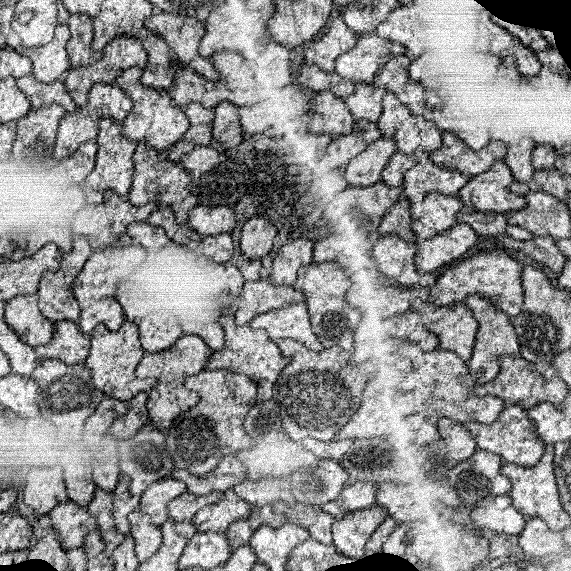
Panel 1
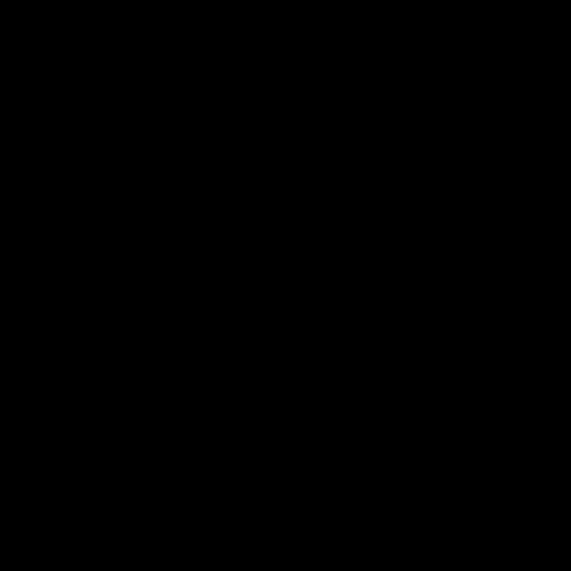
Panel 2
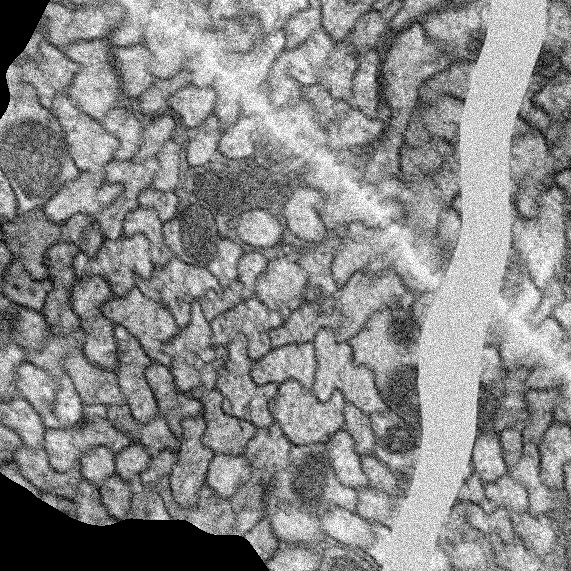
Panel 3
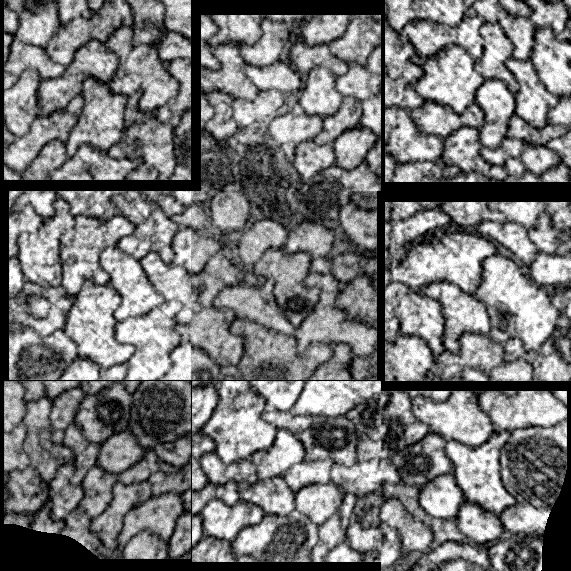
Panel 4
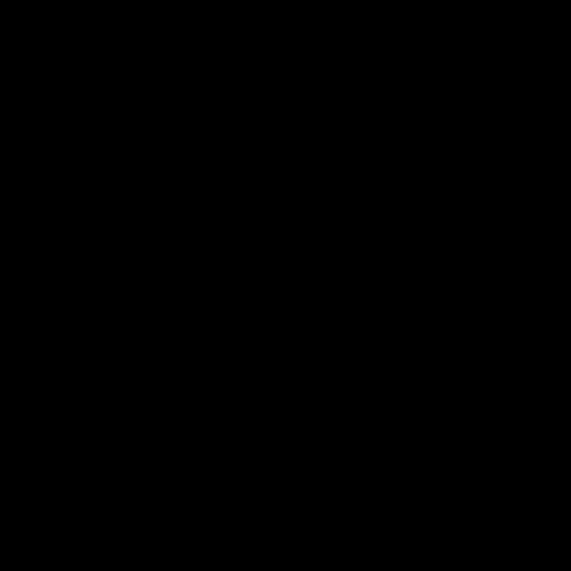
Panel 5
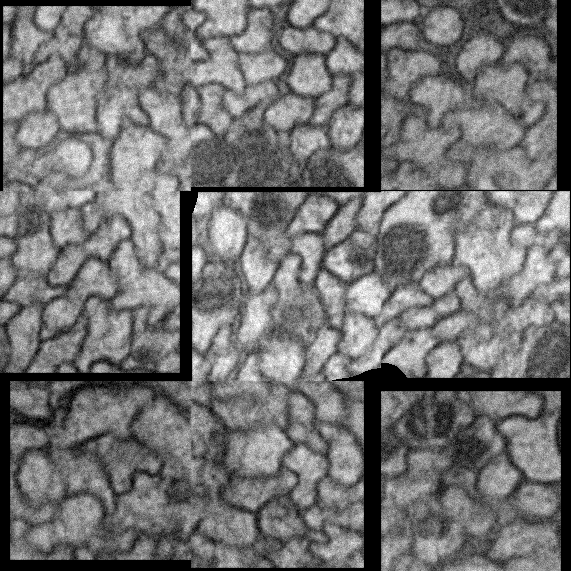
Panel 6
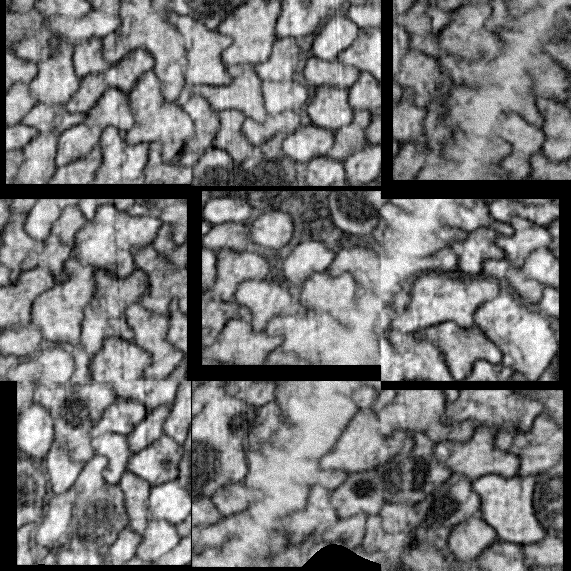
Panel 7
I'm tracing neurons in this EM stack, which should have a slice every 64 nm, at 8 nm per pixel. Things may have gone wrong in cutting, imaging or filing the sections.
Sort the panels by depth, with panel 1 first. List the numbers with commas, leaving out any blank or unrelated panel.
1, 3, 4, 6, 7

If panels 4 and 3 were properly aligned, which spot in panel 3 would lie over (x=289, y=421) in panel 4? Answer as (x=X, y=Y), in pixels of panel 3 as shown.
(x=551, y=302)

